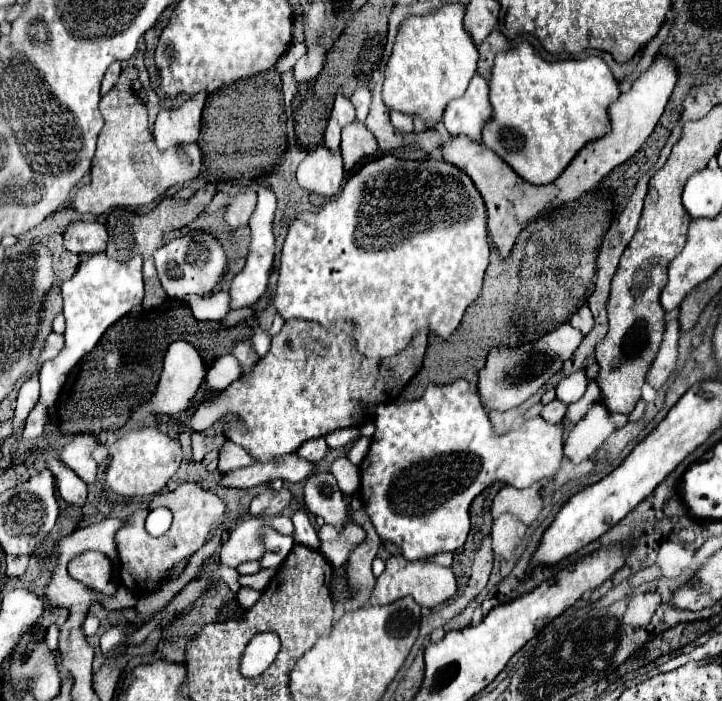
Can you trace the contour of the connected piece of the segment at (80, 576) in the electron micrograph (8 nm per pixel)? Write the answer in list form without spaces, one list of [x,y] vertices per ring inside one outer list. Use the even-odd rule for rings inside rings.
[[[85,551],[73,557],[69,561],[69,575],[101,595],[115,595],[119,589],[111,577],[111,561],[97,551]]]

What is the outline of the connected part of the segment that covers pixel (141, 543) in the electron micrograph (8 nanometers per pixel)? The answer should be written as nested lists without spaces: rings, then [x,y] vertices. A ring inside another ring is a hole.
[[[181,483],[175,491],[155,495],[149,509],[139,509],[125,519],[125,525],[115,533],[117,553],[119,553],[119,581],[121,587],[129,589],[133,595],[149,595],[157,591],[169,577],[177,563],[187,561],[197,549],[207,543],[211,529],[223,519],[225,503],[213,491],[203,489],[197,483]],[[155,507],[167,507],[173,513],[171,529],[161,535],[153,537],[145,531],[145,517]]]

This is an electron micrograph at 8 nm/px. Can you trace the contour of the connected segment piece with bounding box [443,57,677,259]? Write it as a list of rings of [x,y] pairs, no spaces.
[[[657,57],[651,63],[651,67],[633,83],[631,91],[623,93],[609,107],[609,117],[613,123],[611,133],[599,141],[587,143],[571,161],[571,165],[559,175],[559,179],[555,179],[549,185],[537,187],[537,185],[523,181],[519,175],[513,173],[513,169],[501,157],[497,157],[483,143],[475,143],[467,137],[453,137],[449,143],[445,143],[443,159],[463,169],[475,181],[475,187],[485,199],[485,205],[489,211],[489,235],[497,253],[505,259],[511,253],[517,235],[525,229],[529,221],[561,207],[563,203],[577,201],[581,195],[593,191],[613,167],[633,157],[639,151],[639,147],[647,141],[647,137],[653,133],[659,117],[663,115],[663,109],[671,97],[675,81],[677,81],[675,65],[665,57]]]

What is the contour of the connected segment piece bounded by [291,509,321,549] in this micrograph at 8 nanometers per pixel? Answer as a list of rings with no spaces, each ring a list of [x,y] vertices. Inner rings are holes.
[[[303,509],[295,511],[295,513],[291,515],[291,521],[293,521],[293,525],[295,525],[295,535],[293,535],[293,539],[299,541],[299,543],[303,543],[303,545],[307,545],[307,547],[319,549],[321,543],[319,543],[319,537],[317,537],[315,527],[311,525],[311,521],[309,521],[309,517],[307,517],[307,511],[303,511]]]

